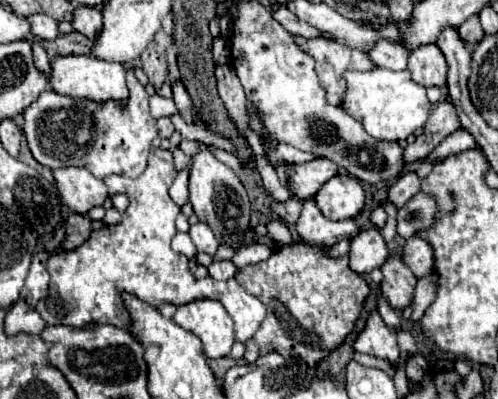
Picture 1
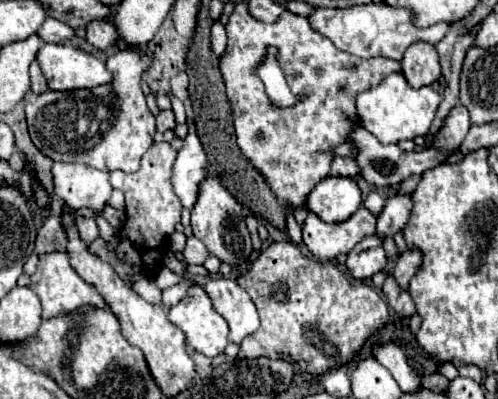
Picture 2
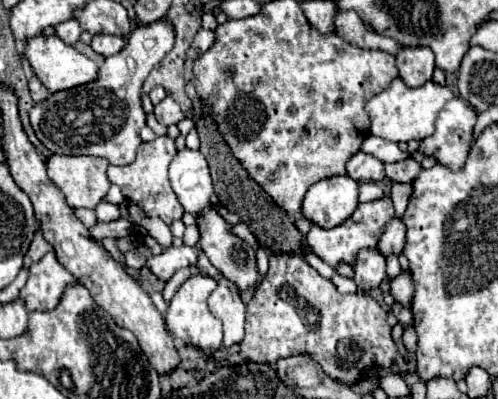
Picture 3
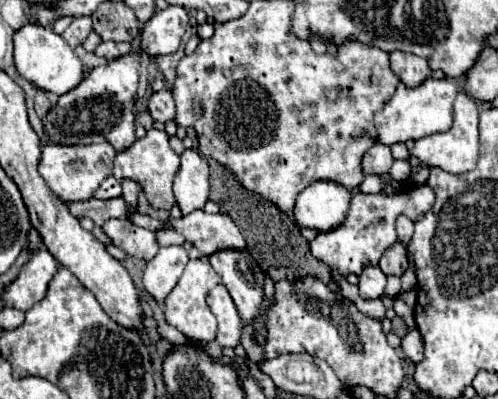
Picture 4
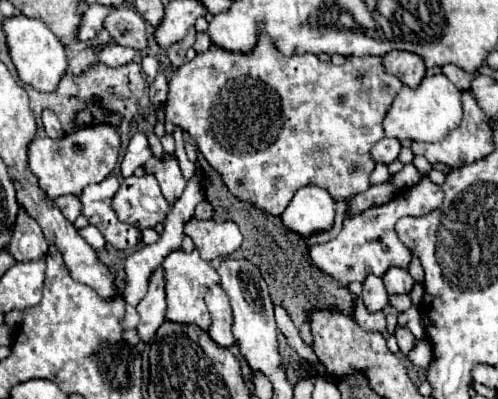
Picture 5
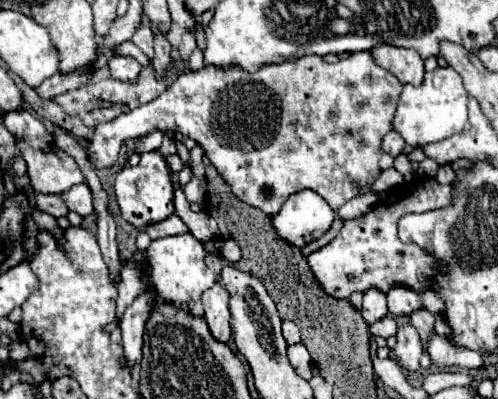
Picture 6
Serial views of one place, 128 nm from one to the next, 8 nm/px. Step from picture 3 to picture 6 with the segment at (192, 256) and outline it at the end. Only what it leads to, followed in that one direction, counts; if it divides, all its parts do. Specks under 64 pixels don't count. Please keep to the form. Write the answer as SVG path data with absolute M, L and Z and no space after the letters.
M154 292L140 294L124 312L120 320L122 330L122 348L124 348L124 366L134 368L142 356L142 332L144 322L150 314L150 304L156 300Z

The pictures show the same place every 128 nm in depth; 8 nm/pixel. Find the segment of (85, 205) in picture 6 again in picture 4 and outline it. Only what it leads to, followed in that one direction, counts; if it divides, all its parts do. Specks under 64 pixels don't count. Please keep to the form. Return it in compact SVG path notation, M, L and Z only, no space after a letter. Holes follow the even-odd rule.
M108 176L108 180L104 180L104 184L100 184L100 188L96 190L96 198L100 200L108 200L108 198L116 198L122 194L120 182L114 176ZM110 219L103 226L103 231L110 237L112 244L124 250L130 256L152 260L158 252L158 242L155 233L138 227L127 220Z

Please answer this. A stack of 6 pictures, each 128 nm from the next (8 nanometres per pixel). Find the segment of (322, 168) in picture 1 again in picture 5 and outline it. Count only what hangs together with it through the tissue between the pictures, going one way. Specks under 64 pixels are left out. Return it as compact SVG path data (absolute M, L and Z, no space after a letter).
M382 138L380 142L374 144L372 148L372 158L374 162L384 162L384 164L390 164L398 158L400 154L400 142L396 138Z

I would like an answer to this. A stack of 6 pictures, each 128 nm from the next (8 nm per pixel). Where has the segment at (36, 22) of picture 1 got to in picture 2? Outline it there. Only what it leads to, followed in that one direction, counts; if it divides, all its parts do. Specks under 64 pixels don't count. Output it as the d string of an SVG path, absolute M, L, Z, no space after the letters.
M46 18L46 22L38 30L38 36L42 38L42 42L66 42L74 36L74 28L56 18Z

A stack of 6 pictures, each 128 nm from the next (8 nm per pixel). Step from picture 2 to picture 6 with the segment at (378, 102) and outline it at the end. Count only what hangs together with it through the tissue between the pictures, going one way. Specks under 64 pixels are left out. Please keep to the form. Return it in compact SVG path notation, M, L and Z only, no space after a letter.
M446 66L436 68L434 72L424 74L424 82L420 86L404 84L400 94L398 110L394 116L394 130L406 140L412 148L422 148L432 142L440 142L464 128L468 122L468 92L460 74Z

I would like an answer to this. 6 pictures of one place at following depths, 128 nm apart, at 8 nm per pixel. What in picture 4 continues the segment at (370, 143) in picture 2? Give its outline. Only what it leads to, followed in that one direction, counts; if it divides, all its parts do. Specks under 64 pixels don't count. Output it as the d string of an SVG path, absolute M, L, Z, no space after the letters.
M394 160L392 168L390 168L390 176L398 182L404 182L410 178L410 162L406 160Z

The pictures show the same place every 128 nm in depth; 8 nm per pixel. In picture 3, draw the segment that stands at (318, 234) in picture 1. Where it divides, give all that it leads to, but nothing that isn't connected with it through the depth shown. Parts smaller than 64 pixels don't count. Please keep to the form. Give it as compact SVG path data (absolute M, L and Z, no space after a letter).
M388 196L372 200L372 202L360 202L358 208L354 210L354 214L344 224L332 228L332 230L324 230L324 228L312 224L310 232L306 234L306 242L312 248L312 252L318 258L322 258L326 264L330 264L332 268L338 268L340 262L354 264L356 252L360 252L360 248L376 248L378 246L378 240L384 232L384 224L388 220L392 220L392 216L394 216L394 206Z

